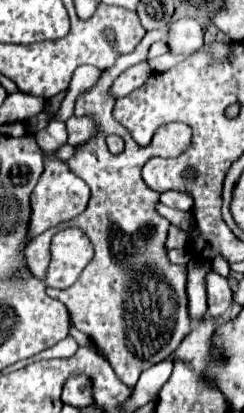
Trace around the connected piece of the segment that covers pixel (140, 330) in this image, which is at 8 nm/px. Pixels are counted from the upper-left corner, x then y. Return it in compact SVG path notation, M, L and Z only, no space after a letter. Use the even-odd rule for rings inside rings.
M167 30L146 32L134 52L122 55L112 68L102 72L100 80L90 90L76 98L74 114L92 116L100 126L100 134L88 144L80 146L74 158L68 160L70 170L90 186L90 202L82 214L42 232L26 248L32 274L46 278L50 240L54 232L76 226L88 234L96 252L94 260L84 268L74 286L66 290L46 286L46 294L64 302L72 324L94 338L94 344L102 350L102 354L106 354L118 380L126 382L130 388L138 382L144 370L166 360L190 332L186 266L174 266L166 256L164 244L170 222L156 212L154 206L160 194L144 184L140 170L148 158L175 158L184 153L191 143L192 129L184 123L172 122L161 126L148 146L140 146L134 142L128 130L124 130L124 126L114 120L112 108L116 98L110 94L118 74L134 64L146 61L153 40L166 40L167 34ZM108 134L116 134L124 140L126 148L122 154L110 154L104 142Z

